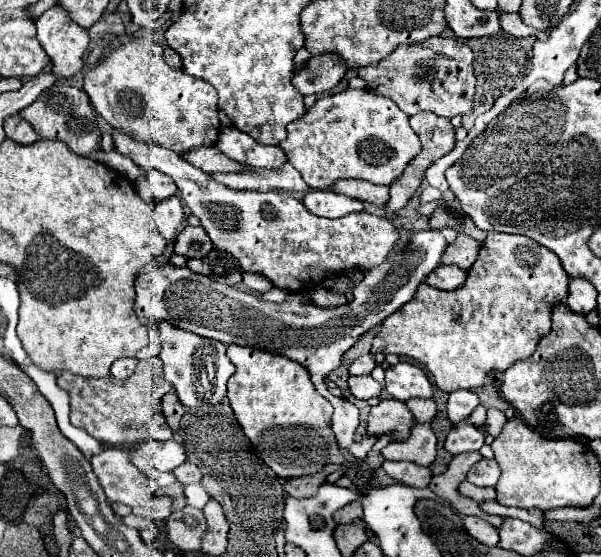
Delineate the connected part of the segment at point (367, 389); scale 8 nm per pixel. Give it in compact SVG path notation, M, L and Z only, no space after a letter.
M371 375L349 377L349 389L351 389L353 397L365 399L365 401L371 397L379 397L379 393L381 393L381 385Z

